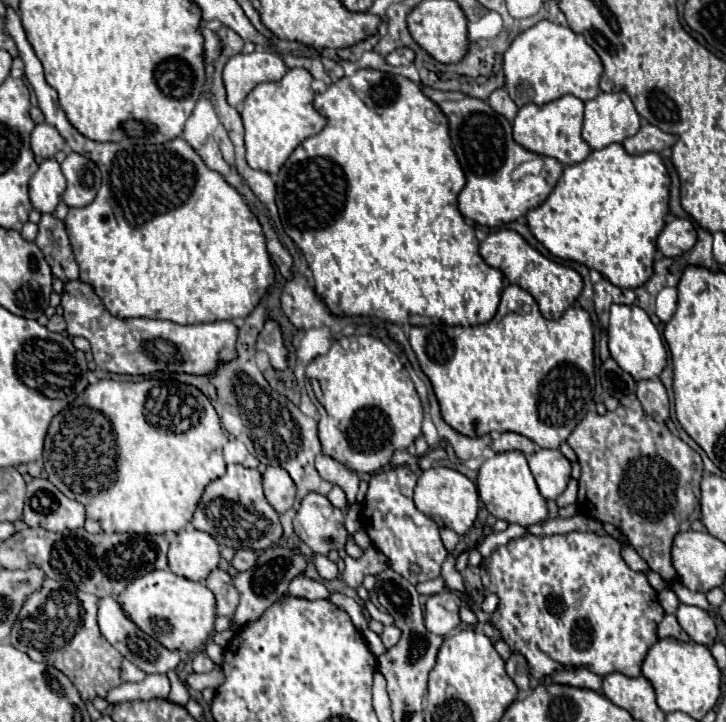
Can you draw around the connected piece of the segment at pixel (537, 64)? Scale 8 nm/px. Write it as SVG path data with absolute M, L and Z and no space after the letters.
M541 20L513 40L503 56L503 72L509 98L521 108L525 104L541 106L565 94L577 96L583 102L595 98L599 94L603 64L581 34L573 32L569 26Z

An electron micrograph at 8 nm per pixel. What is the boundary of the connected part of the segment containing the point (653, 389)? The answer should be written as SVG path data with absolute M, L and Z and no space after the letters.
M659 378L641 380L637 384L637 398L643 406L643 412L657 422L667 422L669 418L669 398L665 386Z

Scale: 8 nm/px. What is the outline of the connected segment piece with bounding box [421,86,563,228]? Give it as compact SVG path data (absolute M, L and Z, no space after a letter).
M421 86L421 90L441 108L449 122L451 146L467 178L467 184L457 200L463 218L489 228L499 228L517 220L527 210L537 208L539 204L543 204L543 200L547 200L563 172L563 164L559 164L555 158L549 158L541 174L523 176L519 182L513 182L511 172L521 162L537 156L513 140L511 122L505 116L497 114L485 100L467 96L463 92L441 92L429 86Z

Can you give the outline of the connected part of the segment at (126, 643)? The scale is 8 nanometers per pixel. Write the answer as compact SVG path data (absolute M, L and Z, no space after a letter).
M101 598L101 604L99 604L99 628L101 628L101 634L107 638L107 642L115 650L119 650L119 654L123 658L133 662L137 668L141 668L147 674L167 674L167 672L175 670L179 660L181 660L179 652L167 650L157 640L153 640L151 636L141 632L135 624L131 624L131 620L127 620L127 616L123 616L123 610L115 602L115 598Z

